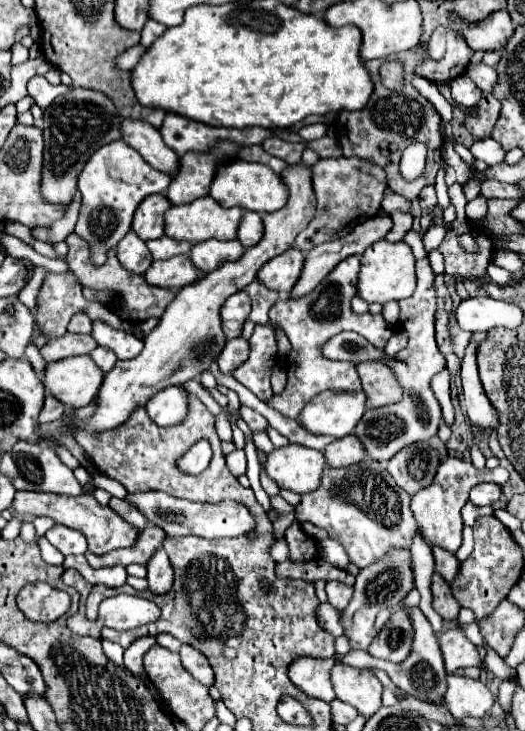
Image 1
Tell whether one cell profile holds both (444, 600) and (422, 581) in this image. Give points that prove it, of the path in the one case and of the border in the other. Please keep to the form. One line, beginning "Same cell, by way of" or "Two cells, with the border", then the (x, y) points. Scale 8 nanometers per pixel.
Two cells, with the border (435, 572), (434, 576), (432, 577), (431, 584), (431, 604), (434, 608), (434, 611), (438, 613), (440, 617), (442, 617), (443, 621)

